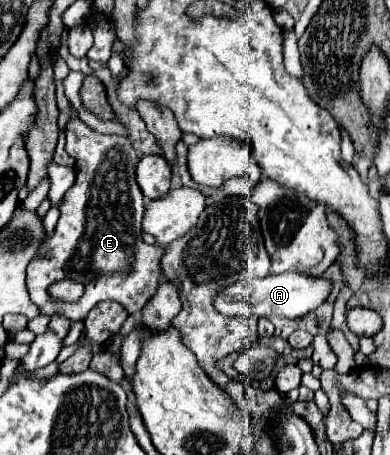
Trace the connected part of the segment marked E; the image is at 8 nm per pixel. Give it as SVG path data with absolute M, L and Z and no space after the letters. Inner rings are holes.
M80 119L70 121L66 127L66 151L76 159L76 183L64 195L64 203L60 207L62 215L58 219L54 235L42 245L42 255L34 259L28 267L30 297L44 315L60 313L72 321L84 319L98 301L116 301L130 315L136 315L154 295L154 289L162 279L160 261L164 257L164 247L146 245L142 241L140 225L142 225L144 203L142 203L142 191L134 175L134 167L138 163L136 151L132 149L128 137L102 135L90 129L86 123L80 123ZM60 279L76 279L76 283L84 285L84 295L76 303L64 303L52 299L48 287Z

